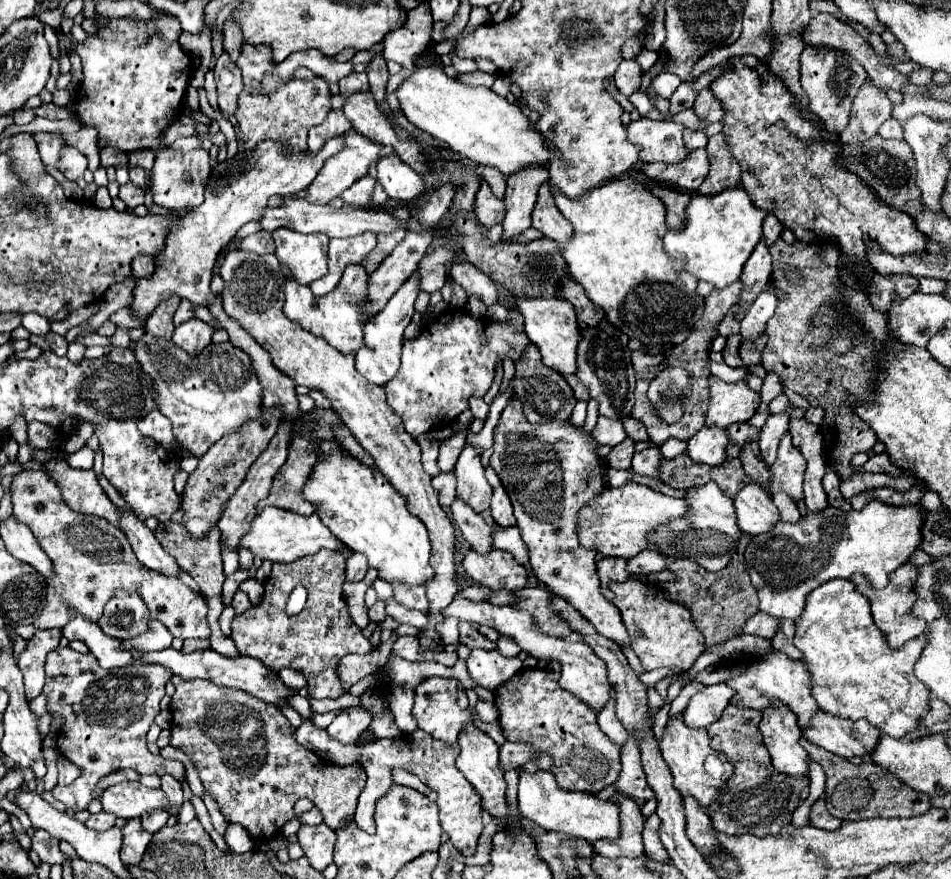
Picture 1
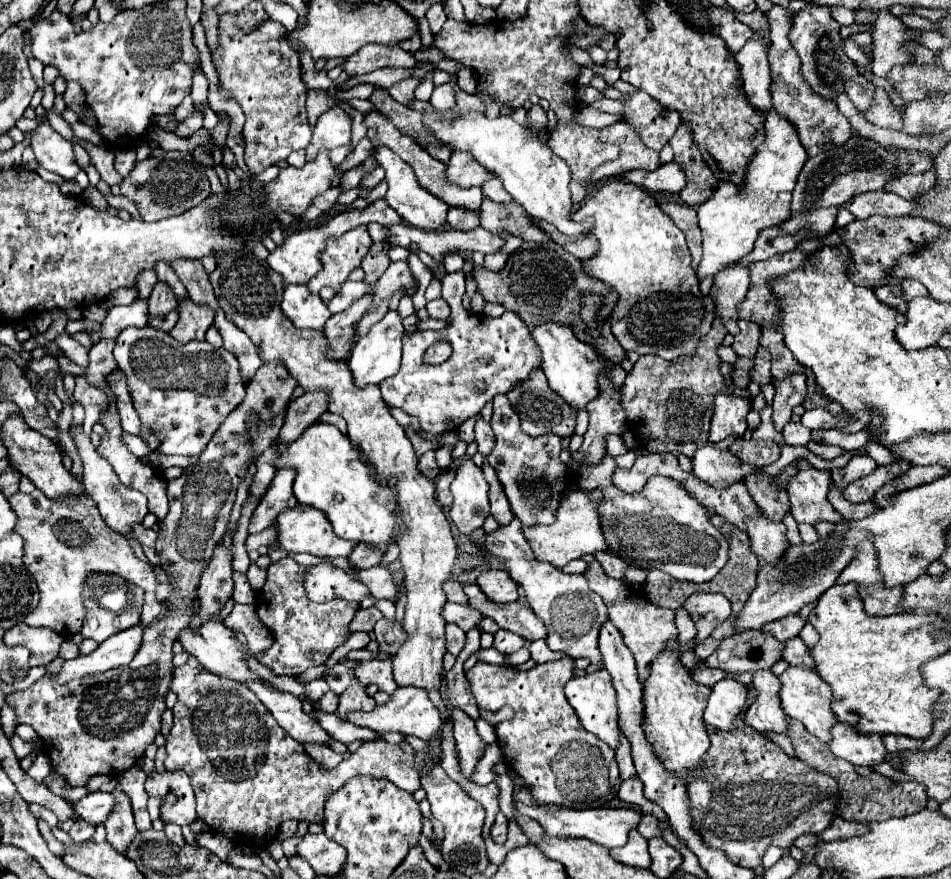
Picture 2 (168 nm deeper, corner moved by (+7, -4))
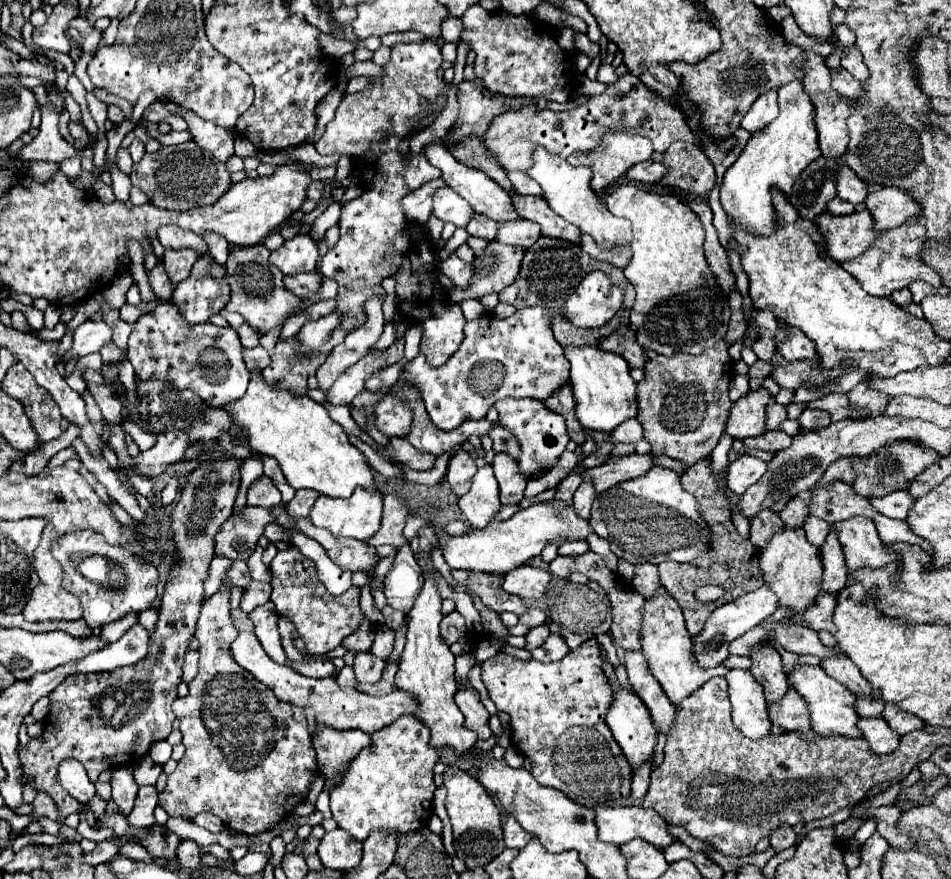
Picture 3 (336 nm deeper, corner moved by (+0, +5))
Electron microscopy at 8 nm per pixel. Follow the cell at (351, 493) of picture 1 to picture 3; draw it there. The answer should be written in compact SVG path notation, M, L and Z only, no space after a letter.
M251 372L249 388L239 402L229 402L225 410L249 440L249 446L275 458L293 488L313 488L319 494L349 498L357 486L373 490L373 474L363 454L349 442L343 428L333 422L325 406L309 396L297 396L265 382L261 372Z

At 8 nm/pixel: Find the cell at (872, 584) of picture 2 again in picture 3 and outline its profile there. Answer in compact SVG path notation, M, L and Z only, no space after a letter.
M849 518L835 522L835 530L849 572L865 566L881 568L899 558L897 554L889 554L885 550L875 524L869 518Z

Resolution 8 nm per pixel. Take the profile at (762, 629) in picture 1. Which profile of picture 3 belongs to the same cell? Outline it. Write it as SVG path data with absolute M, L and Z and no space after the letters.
M823 594L817 598L817 604L805 612L805 622L813 630L825 630L829 634L835 634L835 624L833 624L833 614L835 610L835 596Z

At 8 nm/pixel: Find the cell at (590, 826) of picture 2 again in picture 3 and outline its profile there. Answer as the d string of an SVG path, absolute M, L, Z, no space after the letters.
M641 806L631 808L595 808L595 824L599 826L599 840L623 846L633 838L643 838L645 842L653 844L659 850L677 842L675 836L667 830L667 822L655 814L655 810L645 810Z

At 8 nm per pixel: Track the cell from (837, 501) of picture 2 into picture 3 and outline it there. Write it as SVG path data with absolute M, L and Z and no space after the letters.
M891 492L883 498L871 498L871 504L875 506L877 512L889 516L889 518L897 518L897 520L907 520L907 514L913 506L915 498L911 494L905 492Z

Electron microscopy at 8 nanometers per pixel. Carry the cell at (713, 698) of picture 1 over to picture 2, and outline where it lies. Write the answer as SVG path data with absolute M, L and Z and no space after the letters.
M722 679L712 687L708 707L704 709L704 723L722 731L734 727L734 717L746 707L746 687L734 679Z

